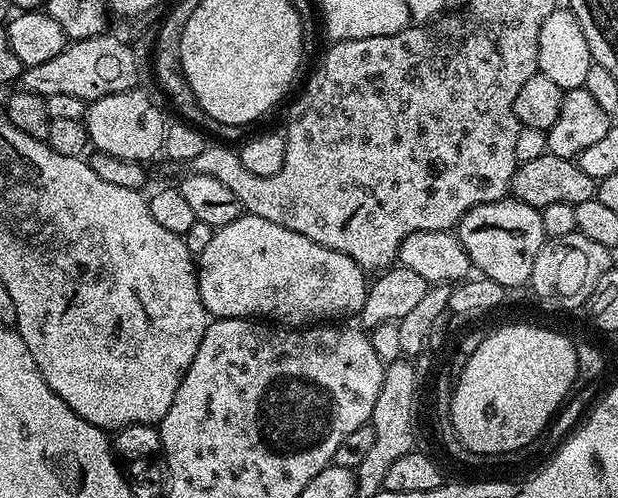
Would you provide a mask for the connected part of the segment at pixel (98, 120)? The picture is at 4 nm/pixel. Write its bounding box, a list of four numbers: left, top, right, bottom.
[83,88,167,164]

